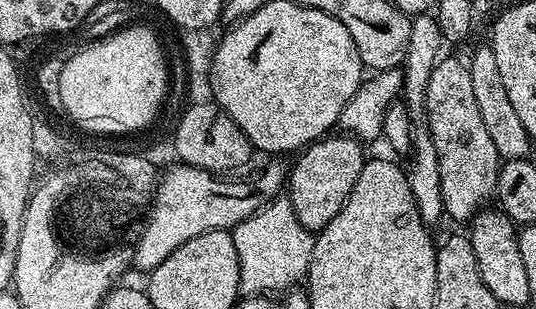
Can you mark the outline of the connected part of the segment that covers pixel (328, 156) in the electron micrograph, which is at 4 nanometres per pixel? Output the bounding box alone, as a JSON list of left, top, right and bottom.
[288,135,364,231]

